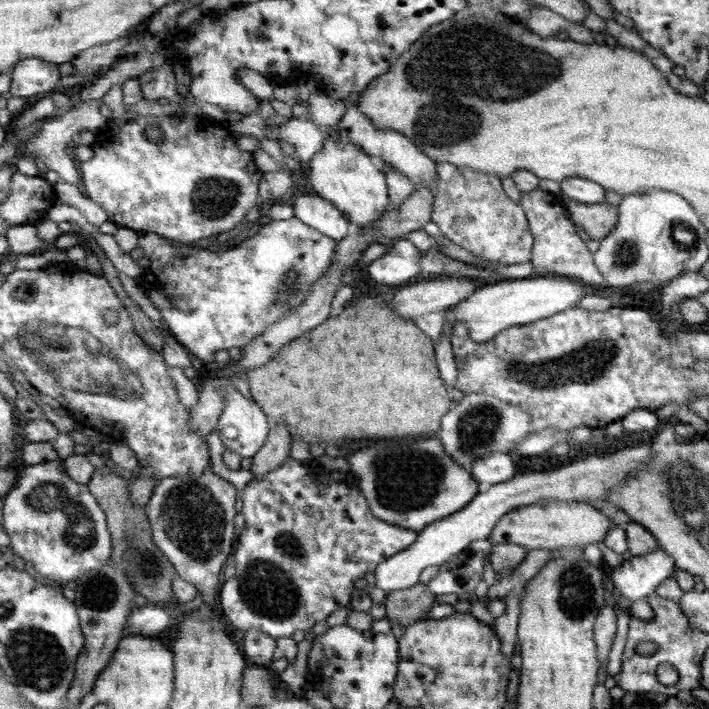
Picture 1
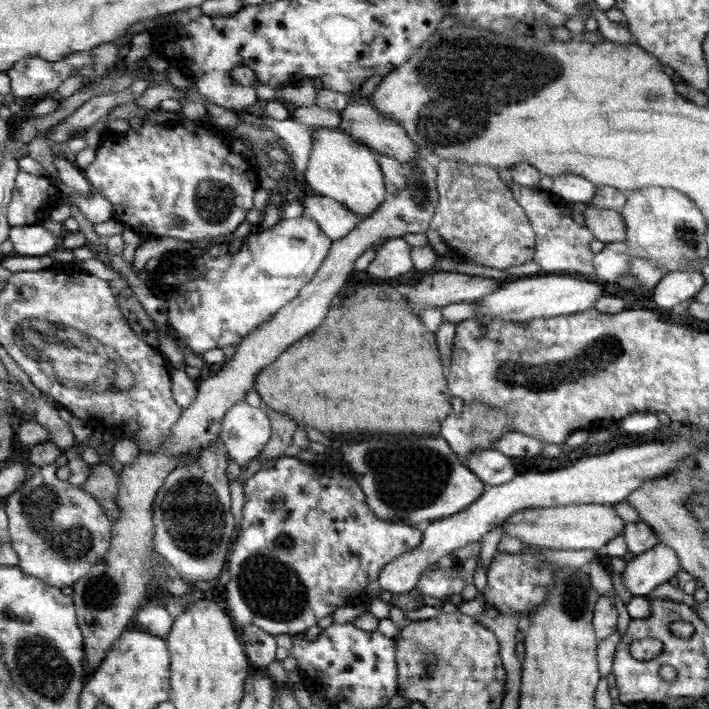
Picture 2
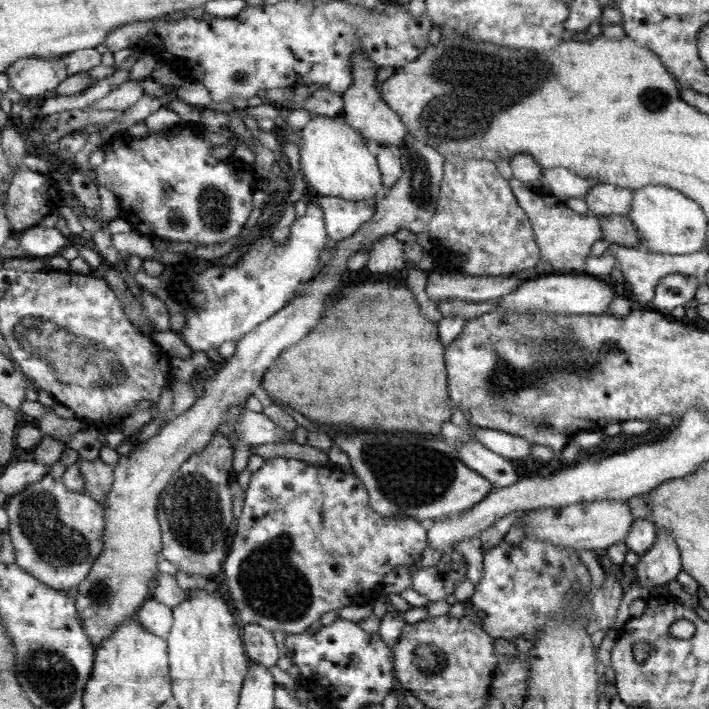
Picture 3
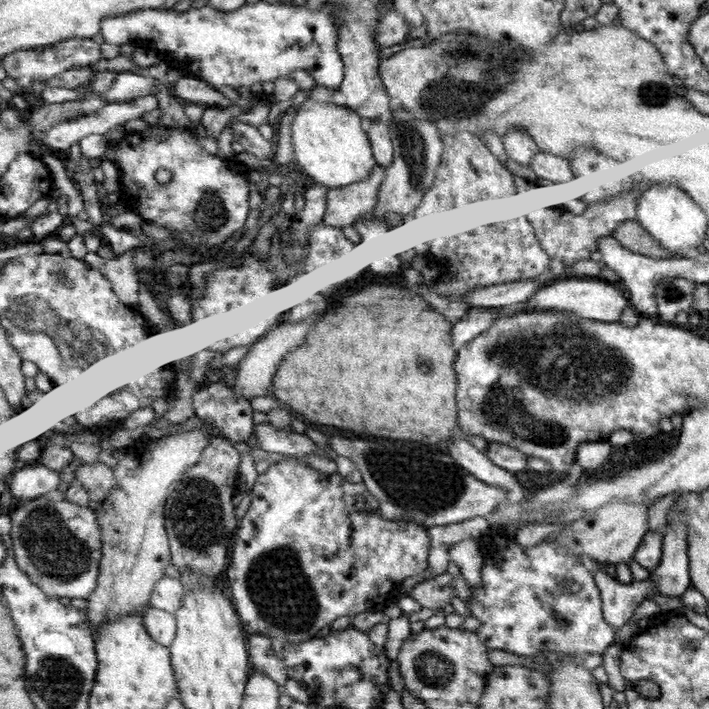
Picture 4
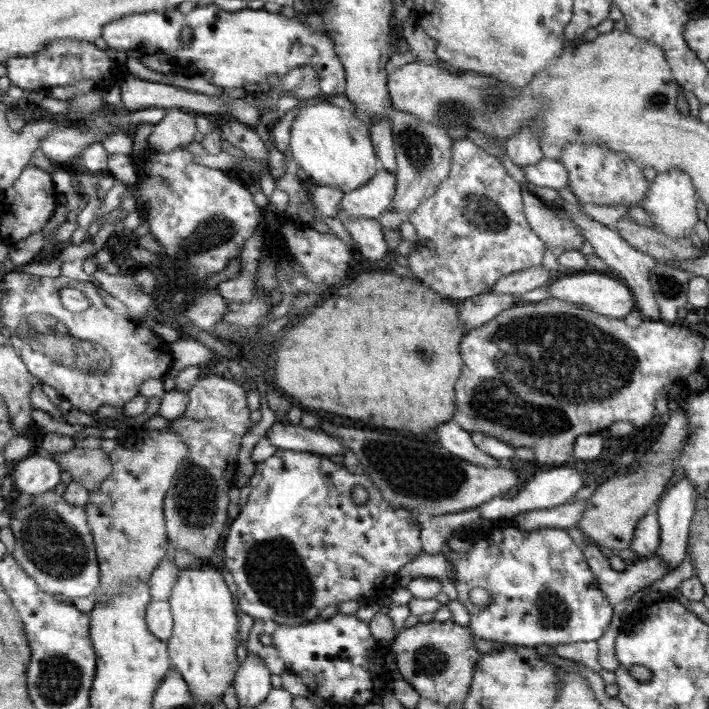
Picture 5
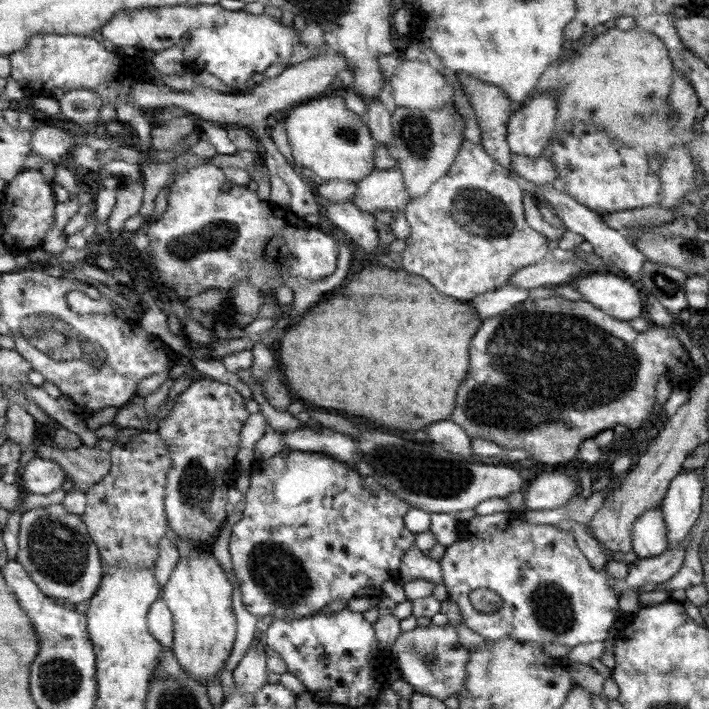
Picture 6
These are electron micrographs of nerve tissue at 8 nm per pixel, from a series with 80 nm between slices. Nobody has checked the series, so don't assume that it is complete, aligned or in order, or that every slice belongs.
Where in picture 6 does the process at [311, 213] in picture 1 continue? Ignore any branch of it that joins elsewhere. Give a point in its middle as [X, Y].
[385, 191]

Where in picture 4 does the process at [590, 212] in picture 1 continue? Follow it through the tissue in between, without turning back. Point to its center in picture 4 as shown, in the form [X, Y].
[630, 235]

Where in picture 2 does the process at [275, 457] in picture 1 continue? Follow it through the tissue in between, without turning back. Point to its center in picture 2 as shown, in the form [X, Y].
[281, 444]

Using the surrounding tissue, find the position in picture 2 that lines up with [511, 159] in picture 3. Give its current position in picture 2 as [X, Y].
[511, 159]

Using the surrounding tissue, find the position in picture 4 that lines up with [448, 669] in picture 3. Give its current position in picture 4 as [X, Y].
[451, 677]

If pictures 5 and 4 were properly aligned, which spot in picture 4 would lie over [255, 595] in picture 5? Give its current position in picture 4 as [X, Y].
[260, 607]

